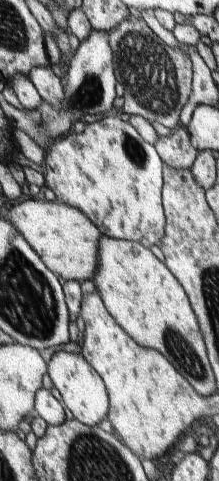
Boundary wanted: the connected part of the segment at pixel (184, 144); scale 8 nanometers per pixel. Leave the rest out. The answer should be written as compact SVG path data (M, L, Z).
M178 126L167 137L158 136L154 147L164 164L177 170L190 171L199 153L184 126Z

